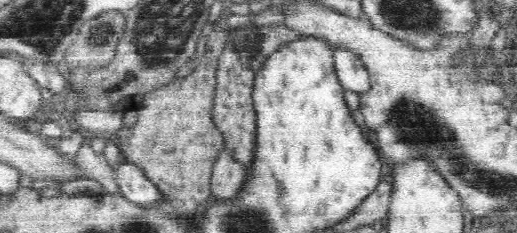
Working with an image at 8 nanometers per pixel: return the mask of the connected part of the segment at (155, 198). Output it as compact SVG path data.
M121 161L115 167L114 175L120 194L127 200L145 208L159 206L163 191L145 176L143 169L126 161Z

